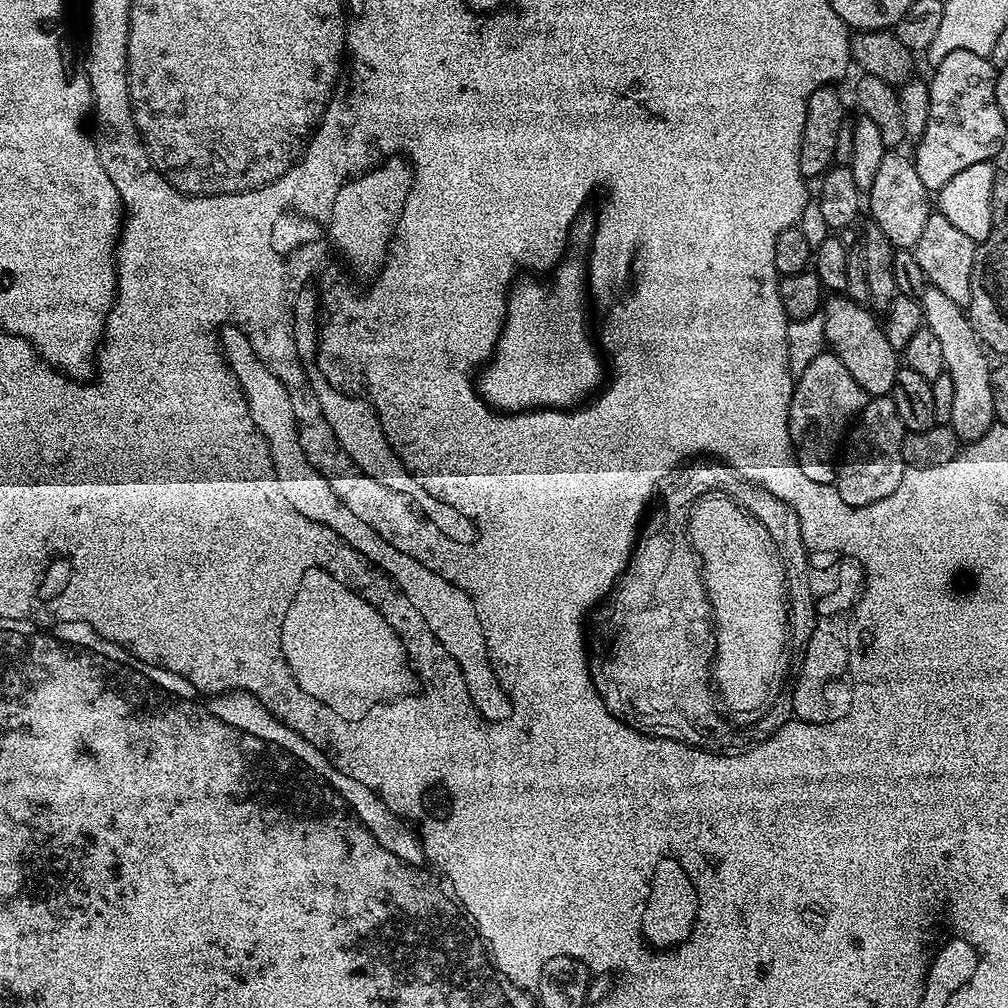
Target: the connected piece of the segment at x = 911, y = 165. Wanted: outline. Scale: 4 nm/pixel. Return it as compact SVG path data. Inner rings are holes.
M885 151L882 166L878 166L878 174L874 177L874 186L866 189L866 208L872 211L871 223L876 224L890 238L893 249L915 249L922 230L926 227L926 218L930 214L928 200L930 193L922 186L922 178L918 178L913 157L903 156L903 151Z

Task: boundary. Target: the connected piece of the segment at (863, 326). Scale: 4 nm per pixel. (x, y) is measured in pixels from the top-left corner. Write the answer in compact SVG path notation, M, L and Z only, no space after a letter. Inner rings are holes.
M832 294L823 301L822 315L826 326L827 347L850 370L854 382L862 386L869 397L889 395L894 386L894 378L898 367L898 350L890 346L890 338L886 338L881 321L871 316L863 303L852 300L845 294Z

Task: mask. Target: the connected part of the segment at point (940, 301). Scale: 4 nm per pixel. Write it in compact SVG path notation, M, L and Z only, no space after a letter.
M928 286L920 293L920 308L924 311L925 325L938 337L942 346L944 371L954 386L954 402L950 402L948 424L962 442L982 438L997 423L992 389L993 365L988 364L989 353L968 320L967 311L958 302L946 298L942 290Z

